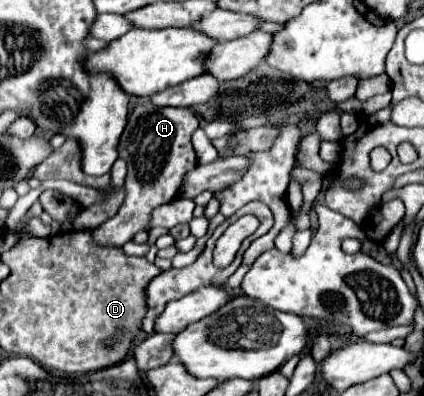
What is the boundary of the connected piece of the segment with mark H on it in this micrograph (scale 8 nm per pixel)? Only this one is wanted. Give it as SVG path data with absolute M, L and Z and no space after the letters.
M134 107L118 143L118 157L128 163L128 175L124 183L126 197L118 213L94 229L92 235L96 243L122 247L138 231L148 231L152 211L156 207L178 197L184 175L196 167L196 153L190 143L190 137L196 129L198 119L186 107Z

